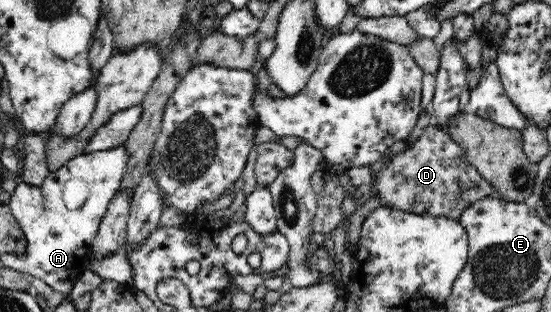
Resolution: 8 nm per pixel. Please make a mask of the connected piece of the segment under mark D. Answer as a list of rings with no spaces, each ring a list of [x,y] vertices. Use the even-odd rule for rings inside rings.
[[[435,124],[426,127],[416,143],[389,158],[373,189],[373,194],[380,194],[384,205],[390,208],[425,216],[445,215],[456,220],[468,204],[494,193],[493,187],[468,161],[460,144]]]

